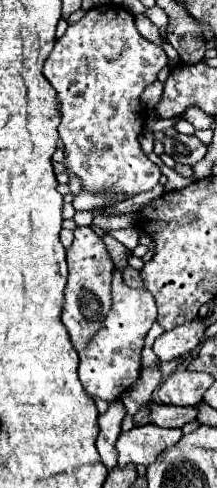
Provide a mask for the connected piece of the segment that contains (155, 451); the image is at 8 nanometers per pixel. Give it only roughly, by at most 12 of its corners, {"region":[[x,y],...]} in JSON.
{"region":[[133,426],[117,438],[117,466],[149,466],[177,444],[179,428]]}

